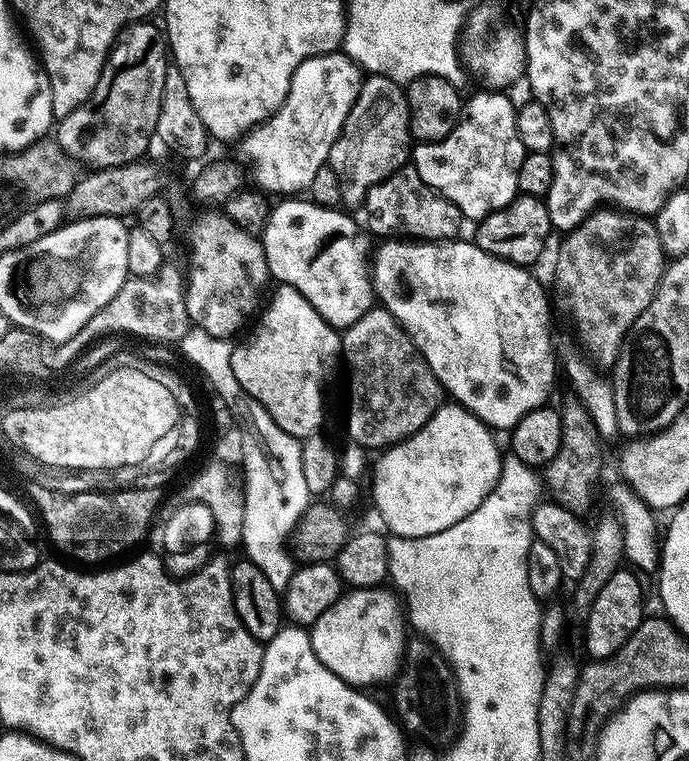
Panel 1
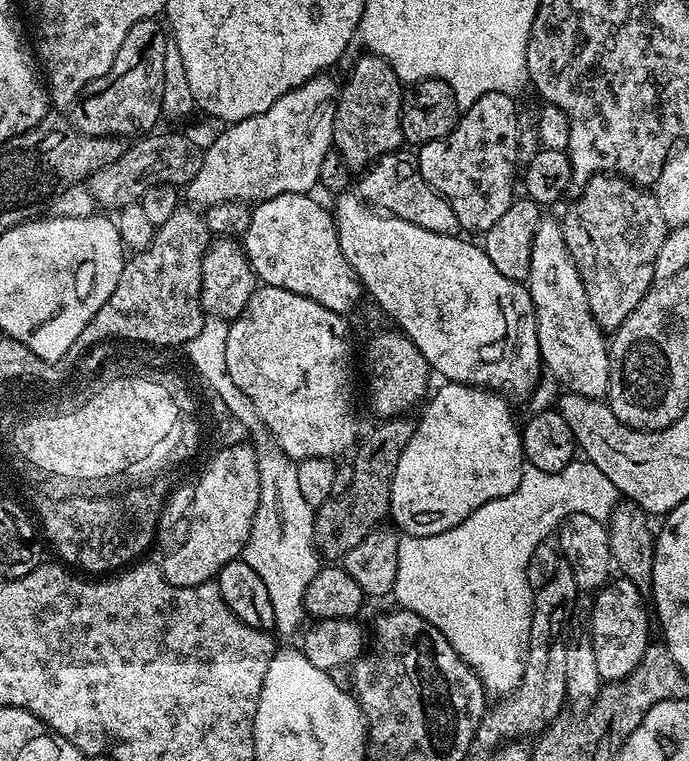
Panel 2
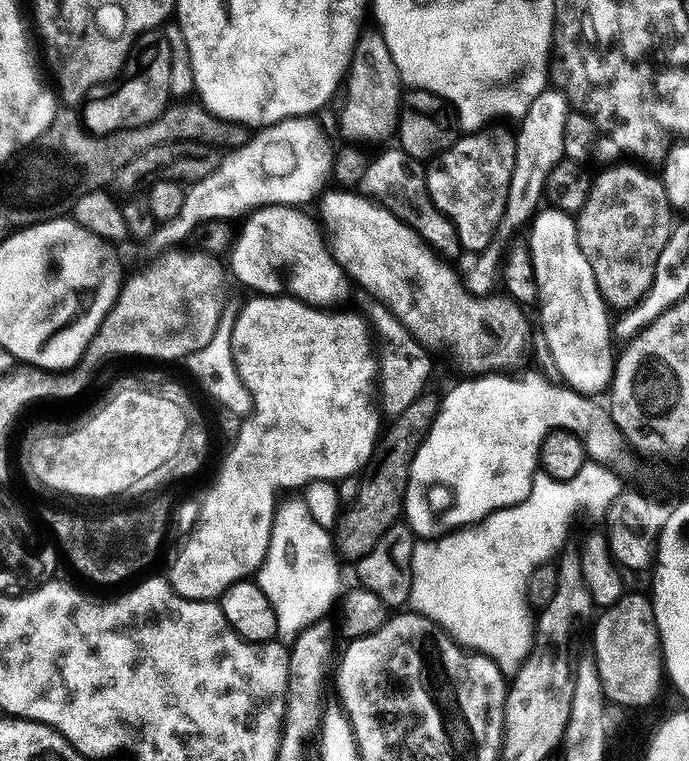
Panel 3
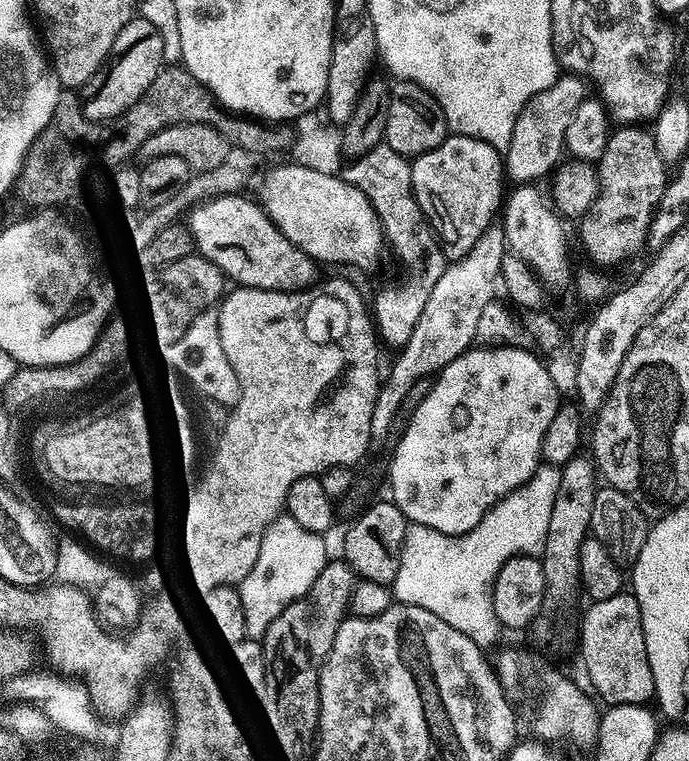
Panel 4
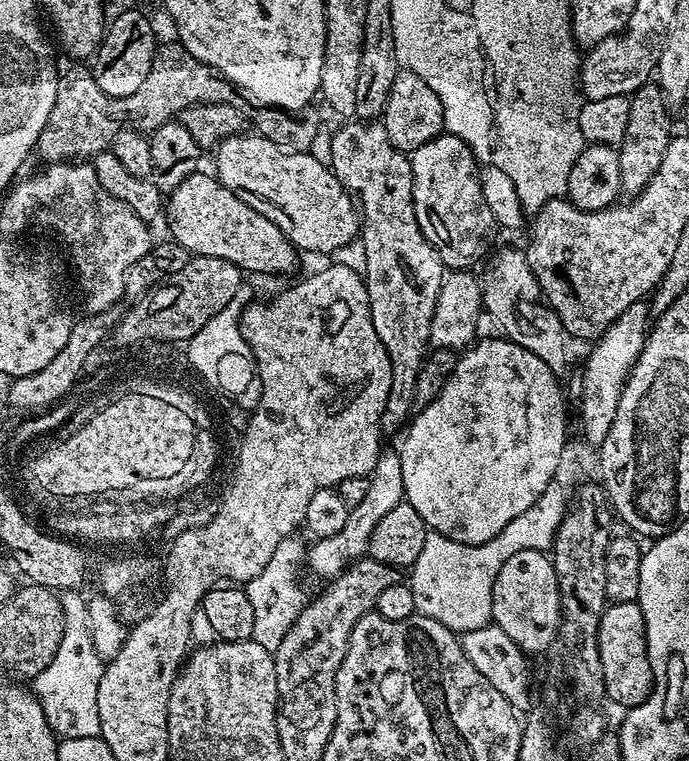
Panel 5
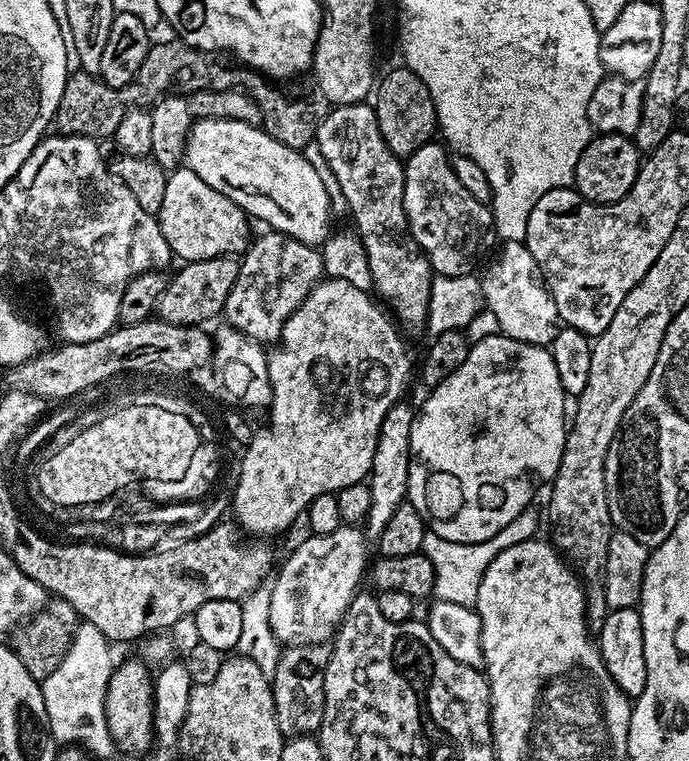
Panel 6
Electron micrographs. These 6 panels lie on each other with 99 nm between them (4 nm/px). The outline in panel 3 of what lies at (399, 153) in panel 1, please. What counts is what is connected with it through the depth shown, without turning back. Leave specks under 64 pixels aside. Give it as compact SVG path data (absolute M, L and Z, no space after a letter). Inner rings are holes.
M372 30L369 36L361 35L352 51L352 60L348 63L348 75L342 88L344 109L340 112L340 132L345 141L384 140L396 130L400 117L402 99L402 81L390 50L381 39L379 31Z

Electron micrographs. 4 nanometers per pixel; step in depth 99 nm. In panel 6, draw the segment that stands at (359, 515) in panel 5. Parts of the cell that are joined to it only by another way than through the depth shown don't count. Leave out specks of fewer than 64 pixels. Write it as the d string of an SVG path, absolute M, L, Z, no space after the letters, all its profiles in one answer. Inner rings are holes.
M342 526L329 536L308 534L305 537L285 558L280 573L278 568L276 581L275 576L271 581L269 622L280 642L322 644L333 635L344 611L356 598L360 579L363 576L365 579L370 562L370 544L360 526Z

